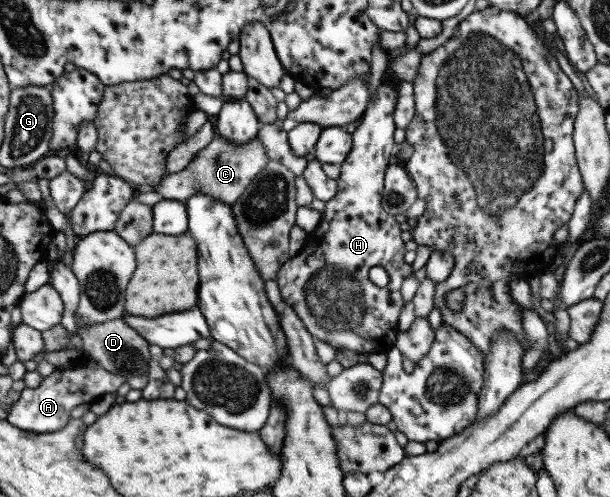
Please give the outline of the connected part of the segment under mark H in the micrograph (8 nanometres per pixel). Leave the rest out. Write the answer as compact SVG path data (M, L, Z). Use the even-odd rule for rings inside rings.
M386 79L377 92L369 99L365 112L362 113L357 129L352 133L352 148L347 159L341 163L337 178L338 194L328 200L322 212L318 228L307 235L304 248L296 256L290 257L278 271L278 283L283 303L288 303L300 317L307 331L324 340L338 350L353 350L359 354L387 353L395 346L398 329L398 316L404 301L400 295L400 286L413 272L412 264L404 261L405 242L400 237L400 223L394 216L384 212L381 202L384 196L385 172L394 161L398 144L394 141L394 120L398 83ZM372 266L382 266L388 272L389 282L383 288L370 281L368 270Z

